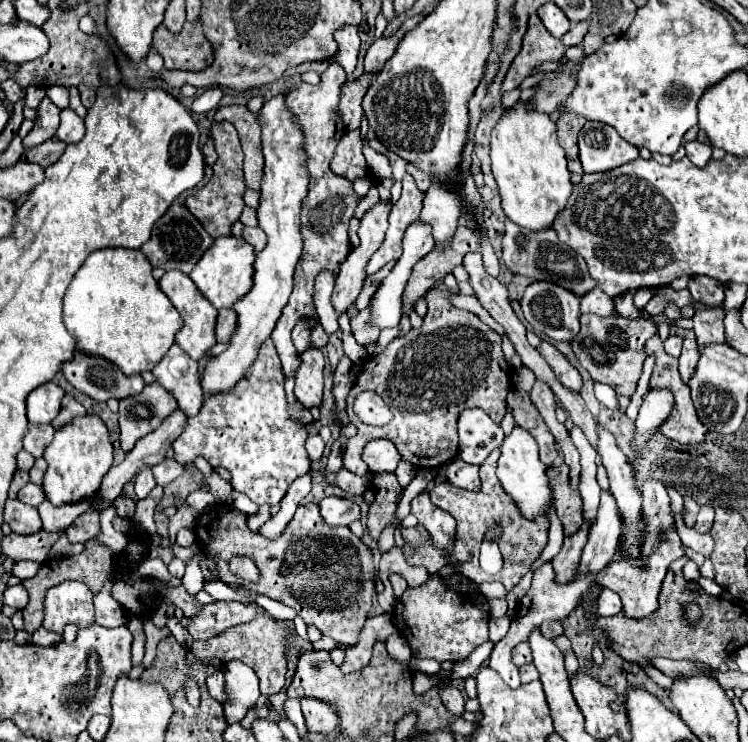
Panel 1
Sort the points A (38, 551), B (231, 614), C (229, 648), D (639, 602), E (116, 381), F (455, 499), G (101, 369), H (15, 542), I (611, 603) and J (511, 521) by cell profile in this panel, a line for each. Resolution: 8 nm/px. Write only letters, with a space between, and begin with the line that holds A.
A H
B
C
D
E G
F J
I

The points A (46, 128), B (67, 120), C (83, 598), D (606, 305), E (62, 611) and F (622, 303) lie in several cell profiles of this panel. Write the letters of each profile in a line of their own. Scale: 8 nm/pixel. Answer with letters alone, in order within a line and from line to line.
A
B
C E
D
F

